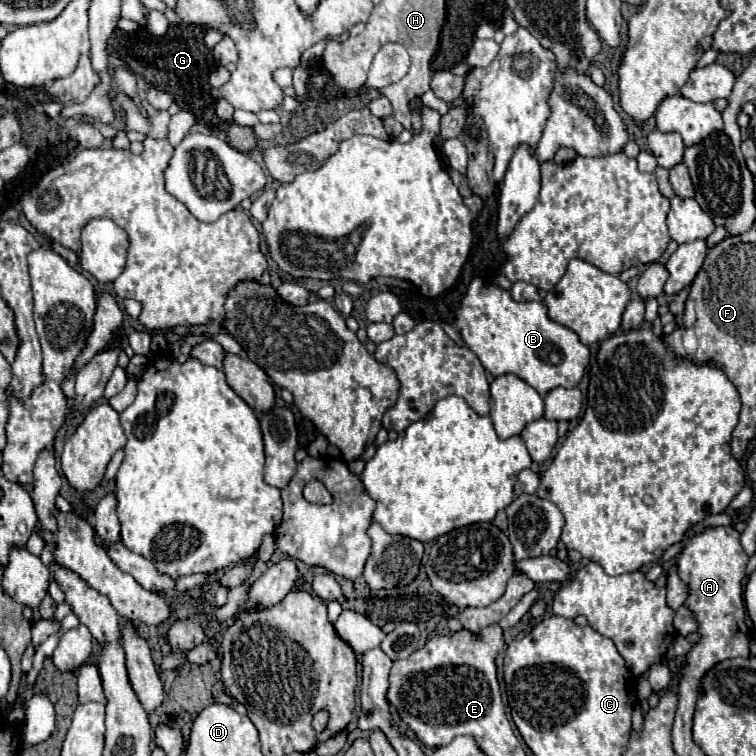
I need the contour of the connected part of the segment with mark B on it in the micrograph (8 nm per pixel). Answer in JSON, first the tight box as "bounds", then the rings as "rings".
{"bounds":[455,277,589,393],"rings":[[[475,277],[459,307],[455,309],[455,327],[463,339],[463,343],[479,357],[483,367],[493,375],[505,375],[505,373],[515,373],[521,377],[525,383],[529,383],[537,393],[547,393],[555,387],[575,387],[589,363],[589,349],[579,341],[579,337],[567,329],[565,325],[559,325],[547,315],[547,307],[543,301],[515,301],[507,289],[501,289],[493,281],[485,281],[483,277]]]}

